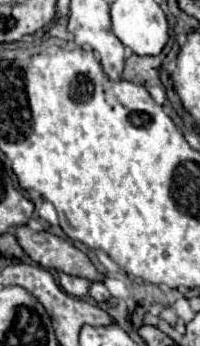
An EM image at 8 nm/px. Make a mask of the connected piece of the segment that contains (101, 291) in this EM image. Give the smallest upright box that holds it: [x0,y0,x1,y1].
[89,282,109,302]

